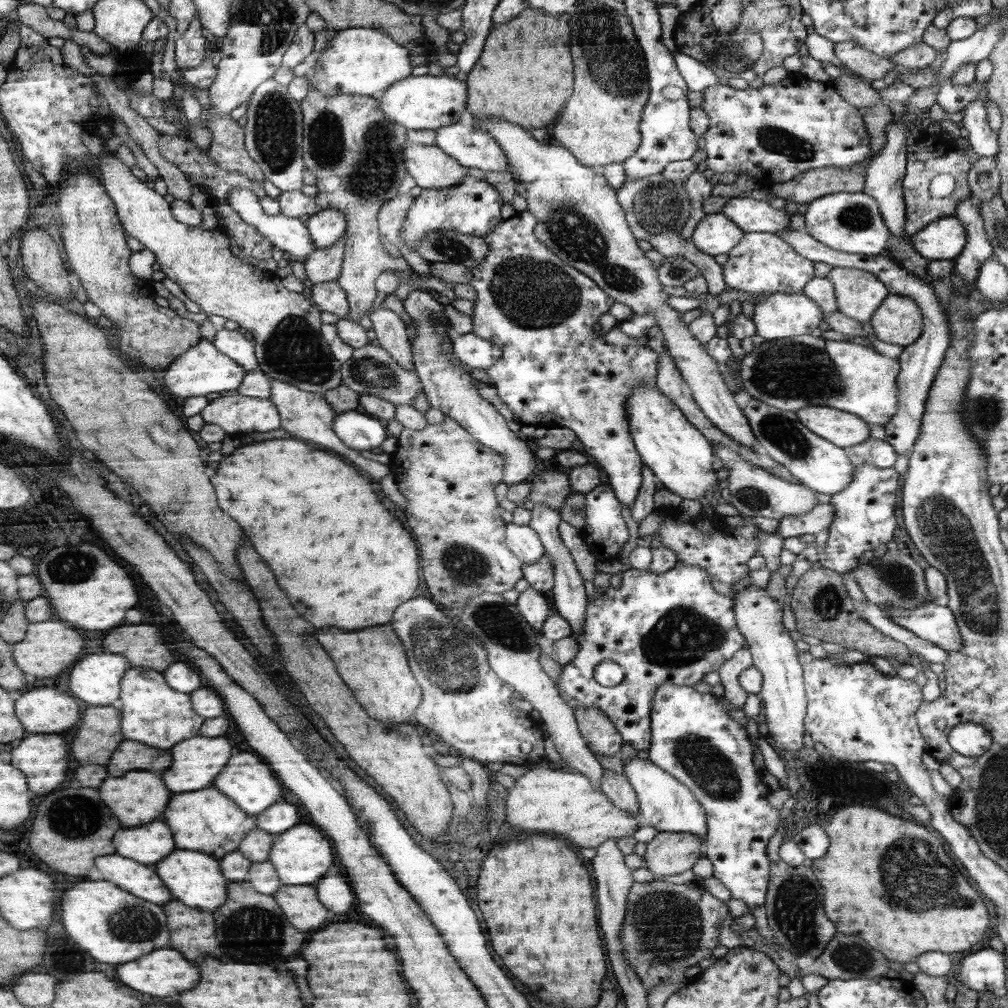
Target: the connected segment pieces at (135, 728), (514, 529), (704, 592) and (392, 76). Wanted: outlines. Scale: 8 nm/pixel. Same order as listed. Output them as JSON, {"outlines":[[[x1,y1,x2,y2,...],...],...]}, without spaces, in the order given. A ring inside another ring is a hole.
{"outlines":[[[130,667,121,683,121,701,124,724,122,732,128,732,128,740,140,740,154,748,172,748,174,744,198,734,204,718,192,710,190,694,172,690,163,673,156,669]],[[508,524,507,544,523,564,536,564,545,555,539,534,528,525]],[[678,564,674,566,668,572,662,572,662,574,654,574,649,572,648,569,630,569,625,570,622,574,622,587,616,589,609,586,606,590,599,590,596,588,596,597,594,601,587,602,587,611,582,625,582,633,578,636,574,636,578,641,579,649,576,656,572,659,570,665,564,665,562,674,559,680,556,682,557,687,560,688,561,696,564,696,568,700,568,704,572,708,576,707,596,707,599,708,601,713,604,713,612,722,614,726,619,730,622,738,626,744,631,744,637,751,648,750,651,746,651,708,654,699,654,694,657,691,657,686,661,684,674,684,678,686,693,687,696,682,700,682,708,672,714,672,723,666,729,658,735,655,735,652,740,651,740,648,744,646,744,636,739,632,736,626,735,614,733,611,733,600,722,594,719,594,714,587,712,587,711,578,704,572,704,569,698,566,684,566,684,564],[603,660,611,660,617,662,620,666,625,668,625,675,620,684,616,686,602,686,599,682,596,682,594,678,594,671,596,666]],[[348,28,337,31,324,49,326,52,314,66,314,76,307,81,309,88,325,97,348,94,380,100,386,89,412,76,410,50,380,29]]]}

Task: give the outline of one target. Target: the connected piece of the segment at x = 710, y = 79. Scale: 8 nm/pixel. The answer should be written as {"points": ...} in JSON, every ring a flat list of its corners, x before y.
{"points":[[673,52,673,58,689,91,704,92,710,87,720,85,718,76,694,58,682,52]]}

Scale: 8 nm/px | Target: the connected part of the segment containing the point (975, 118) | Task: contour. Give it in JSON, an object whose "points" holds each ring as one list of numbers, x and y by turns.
{"points":[[982,97,961,110,964,115,961,122,969,132,968,142,980,158,996,157,1000,151,997,132,993,131,987,119,986,101,987,97]]}

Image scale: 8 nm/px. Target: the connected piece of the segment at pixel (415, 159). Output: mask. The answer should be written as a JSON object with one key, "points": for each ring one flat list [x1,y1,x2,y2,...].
{"points":[[408,141,402,149,402,160,411,176,423,189,444,190,459,186,467,178,467,168,436,146]]}

